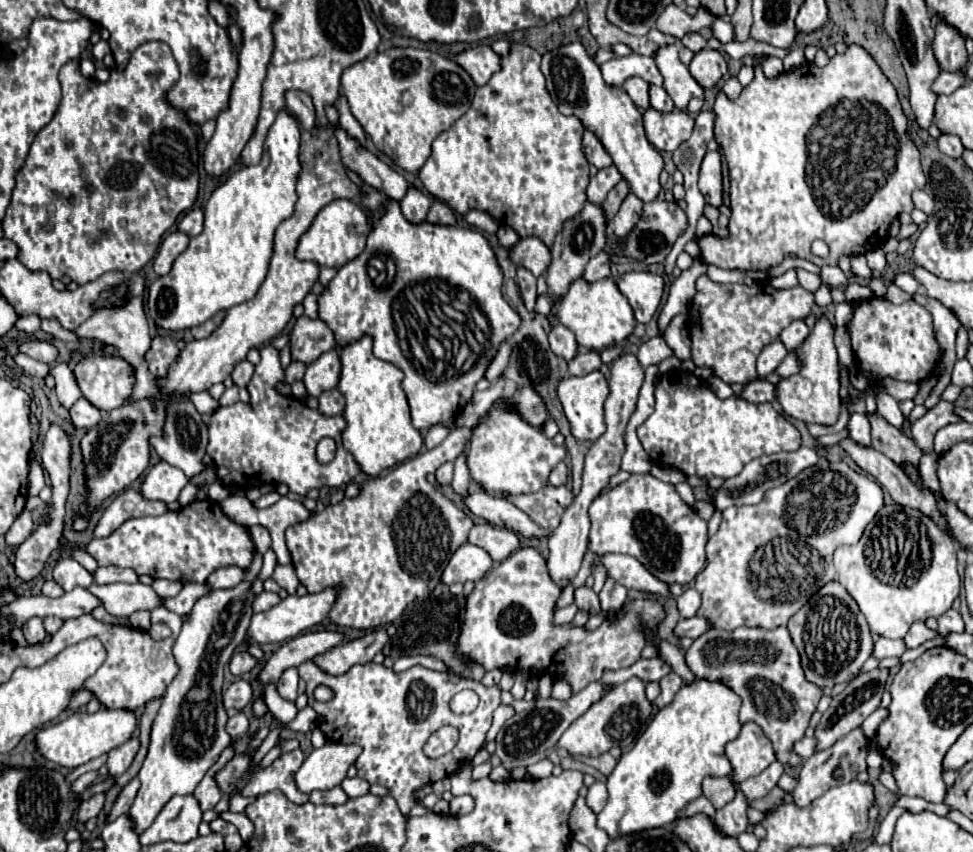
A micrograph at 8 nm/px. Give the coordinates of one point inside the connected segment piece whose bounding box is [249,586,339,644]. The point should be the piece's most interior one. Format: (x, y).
(295, 614)

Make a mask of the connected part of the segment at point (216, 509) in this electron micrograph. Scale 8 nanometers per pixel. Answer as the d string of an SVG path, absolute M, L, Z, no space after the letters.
M195 500L185 508L163 516L143 516L123 522L111 536L93 538L89 554L99 566L131 568L151 578L177 582L207 582L217 568L239 566L247 570L255 558L255 546L245 526L233 522L217 502Z

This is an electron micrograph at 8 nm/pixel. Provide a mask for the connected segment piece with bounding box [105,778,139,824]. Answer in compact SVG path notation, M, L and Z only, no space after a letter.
M133 778L127 786L123 786L123 790L119 792L113 808L109 810L109 814L107 814L107 818L105 818L105 824L113 822L113 818L117 818L117 816L121 816L121 814L127 814L127 810L131 808L131 804L133 804L133 800L135 800L137 790L139 790L139 778Z

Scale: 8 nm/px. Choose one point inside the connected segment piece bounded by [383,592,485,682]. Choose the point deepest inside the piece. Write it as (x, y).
(432, 628)

